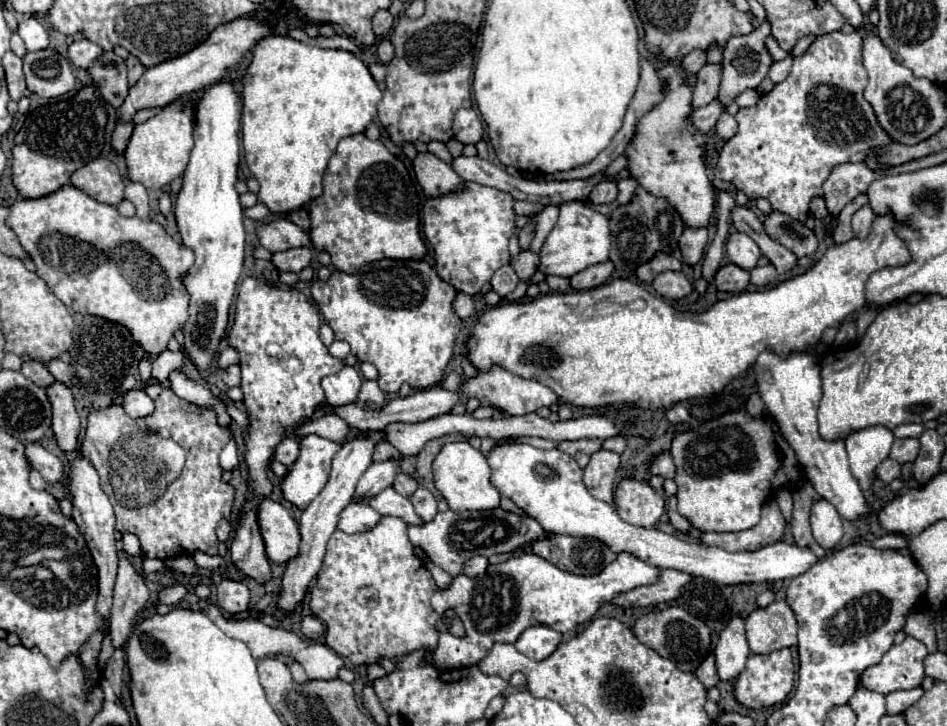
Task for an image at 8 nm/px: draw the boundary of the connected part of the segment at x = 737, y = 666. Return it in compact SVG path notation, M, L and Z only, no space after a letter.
M741 617L731 619L727 629L719 635L719 641L713 653L717 659L719 679L733 683L743 671L745 661L749 657L749 647L745 639L745 621Z

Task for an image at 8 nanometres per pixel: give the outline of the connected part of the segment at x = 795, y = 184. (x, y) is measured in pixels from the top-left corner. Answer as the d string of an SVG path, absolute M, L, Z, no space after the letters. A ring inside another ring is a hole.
M835 31L817 37L801 57L793 59L791 73L785 81L775 83L771 93L761 95L755 107L737 111L735 119L739 123L739 131L723 145L719 161L713 169L715 177L733 183L747 197L769 199L775 211L787 213L805 223L809 201L817 195L823 195L821 185L835 165L863 161L871 147L883 147L891 143L891 137L879 127L869 101L863 97L867 73L861 61L861 47L863 39L859 31L853 31L851 35Z

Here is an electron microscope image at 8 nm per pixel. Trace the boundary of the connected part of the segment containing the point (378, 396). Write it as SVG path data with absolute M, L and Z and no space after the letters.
M365 379L355 403L361 405L363 409L379 409L385 403L385 393L379 389L377 381L367 381Z

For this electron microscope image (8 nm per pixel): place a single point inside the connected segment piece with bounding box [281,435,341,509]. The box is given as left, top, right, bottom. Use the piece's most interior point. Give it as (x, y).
(307, 476)

